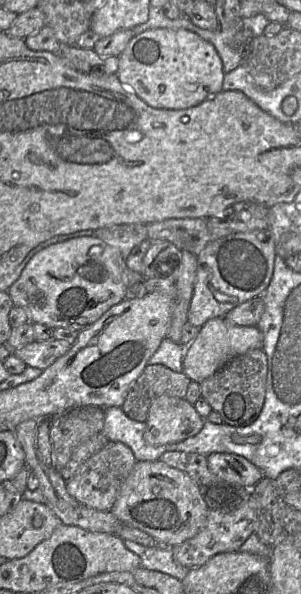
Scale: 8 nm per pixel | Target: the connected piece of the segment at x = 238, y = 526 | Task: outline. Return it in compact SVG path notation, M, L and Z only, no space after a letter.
M252 491L248 502L232 512L208 510L204 527L194 537L170 547L173 558L182 566L193 569L203 565L216 554L239 551L247 538L255 532L256 519L256 501L252 496Z

